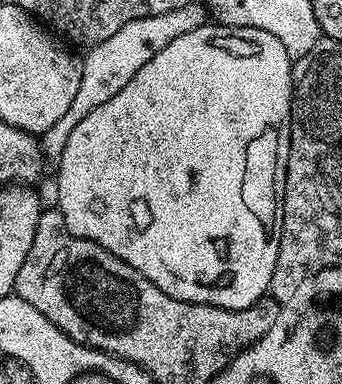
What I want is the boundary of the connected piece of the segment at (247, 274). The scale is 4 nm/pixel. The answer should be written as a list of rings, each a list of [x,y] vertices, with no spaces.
[[[205,24],[194,28],[194,32],[178,36],[178,40],[170,40],[154,60],[142,64],[142,68],[134,72],[134,80],[130,80],[118,96],[110,96],[110,100],[98,104],[94,112],[86,112],[80,123],[74,124],[74,132],[70,132],[66,148],[62,148],[60,171],[56,174],[58,209],[66,220],[66,228],[70,228],[74,236],[89,238],[106,248],[106,252],[118,256],[118,260],[130,264],[130,268],[142,272],[150,284],[162,288],[162,292],[174,296],[174,300],[241,310],[265,297],[269,293],[270,276],[274,276],[274,264],[278,264],[284,181],[290,156],[293,61],[275,36],[258,28]]]

